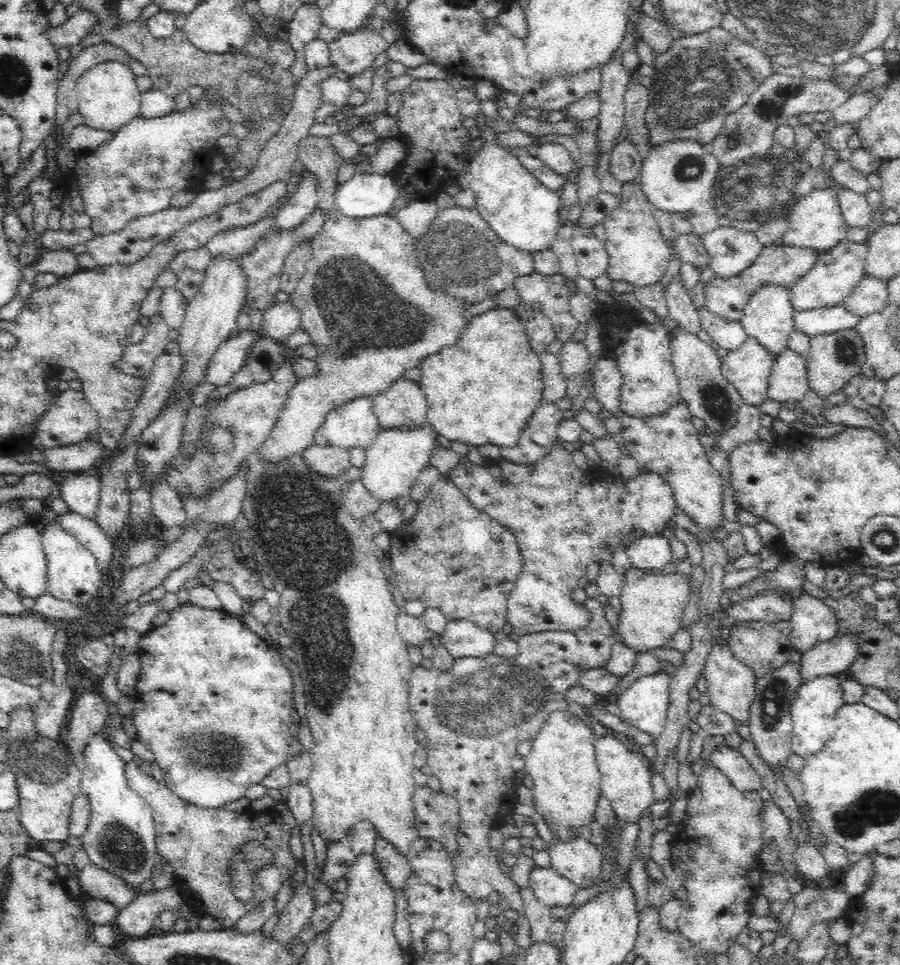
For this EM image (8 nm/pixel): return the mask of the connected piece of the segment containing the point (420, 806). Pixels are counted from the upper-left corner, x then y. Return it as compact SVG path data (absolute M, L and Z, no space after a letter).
M417 787L413 796L417 808L417 831L424 838L439 840L451 853L455 849L459 810L453 796Z

